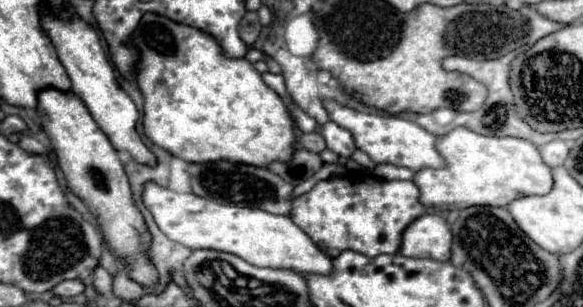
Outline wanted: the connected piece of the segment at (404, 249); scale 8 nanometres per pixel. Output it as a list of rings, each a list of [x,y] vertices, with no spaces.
[[[423,214],[401,234],[399,254],[413,258],[449,260],[449,226],[439,214]]]

